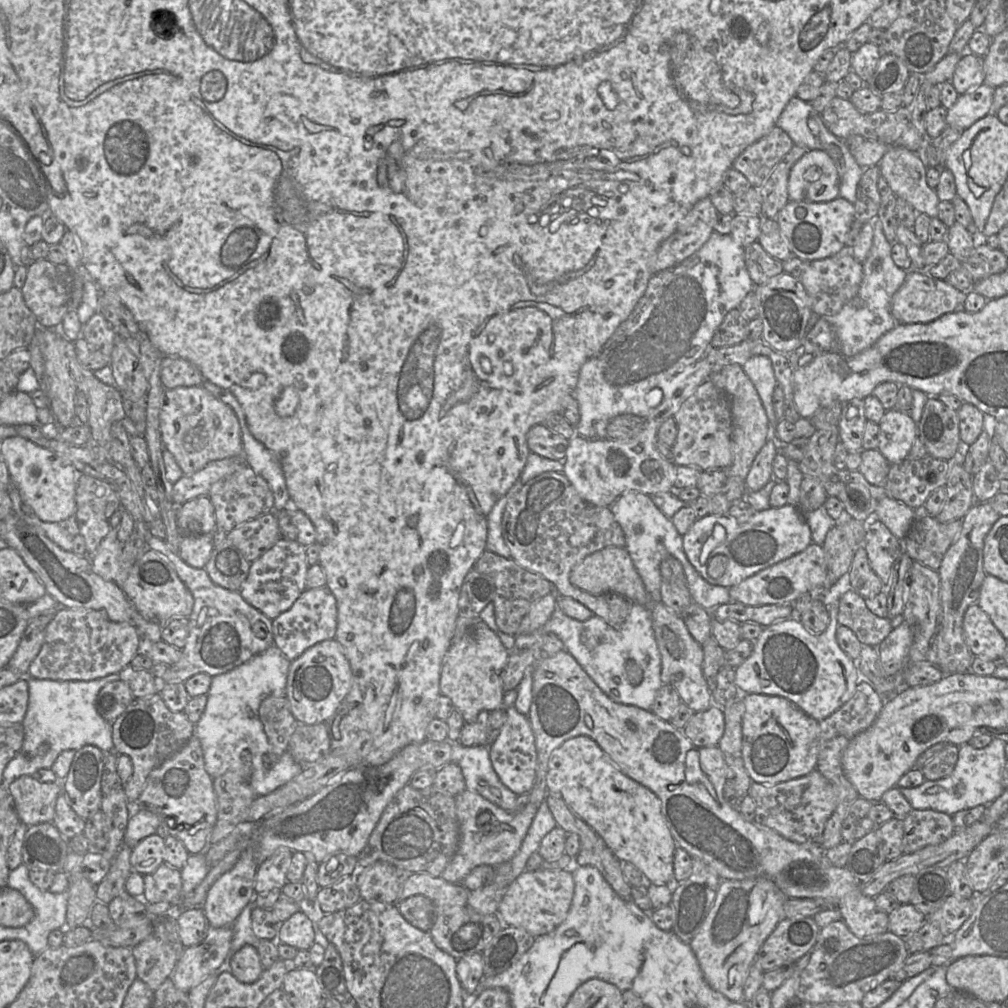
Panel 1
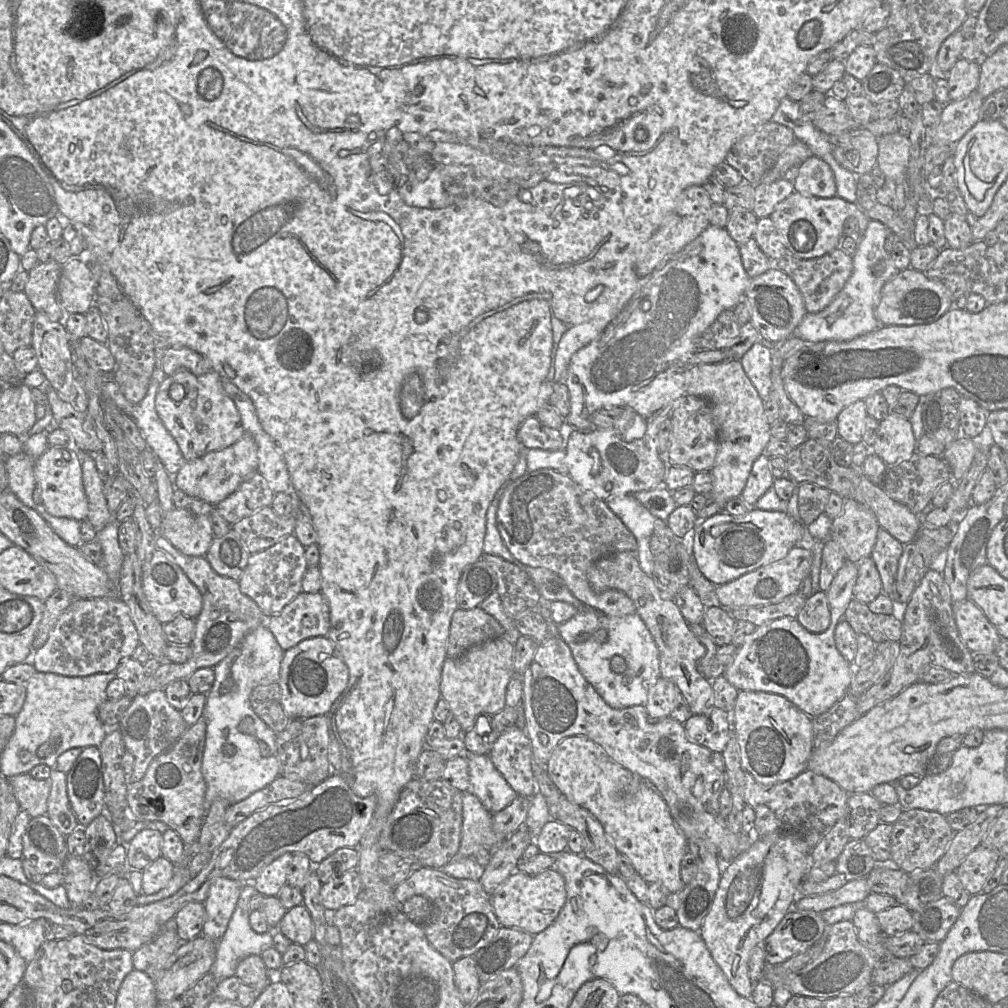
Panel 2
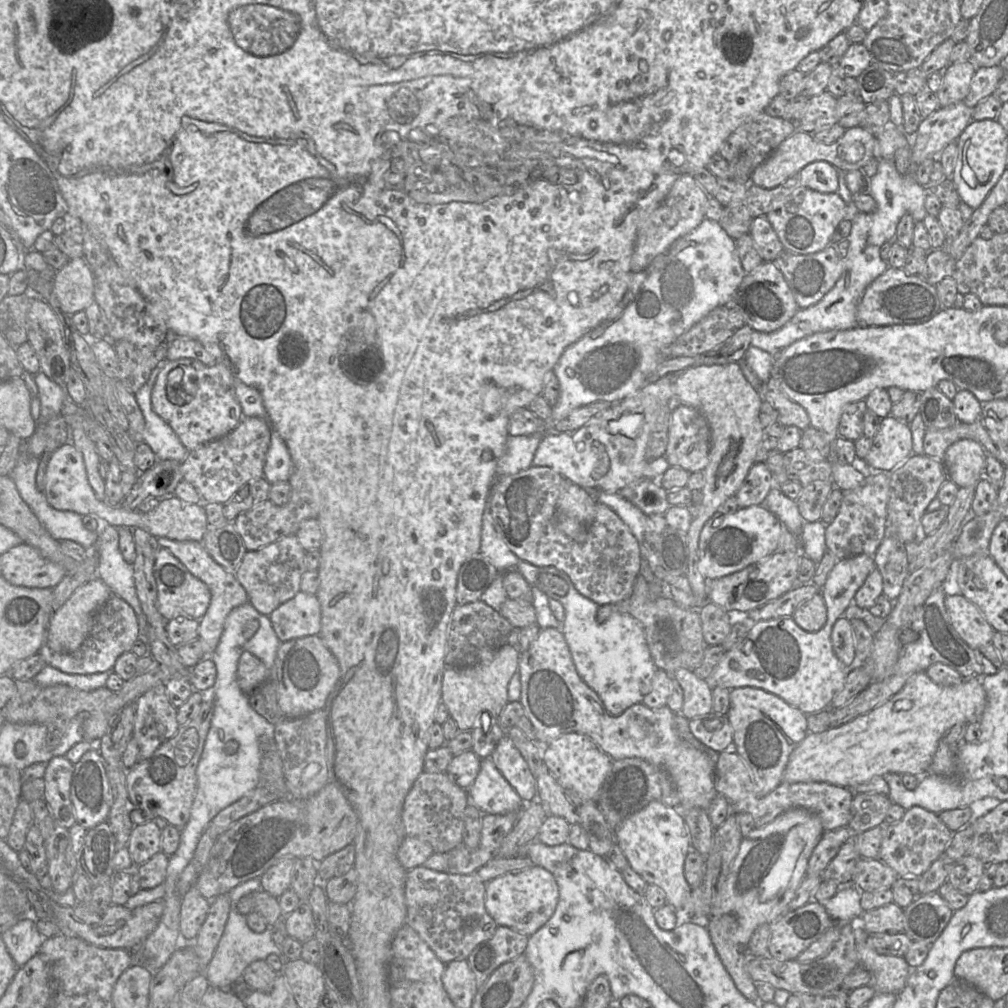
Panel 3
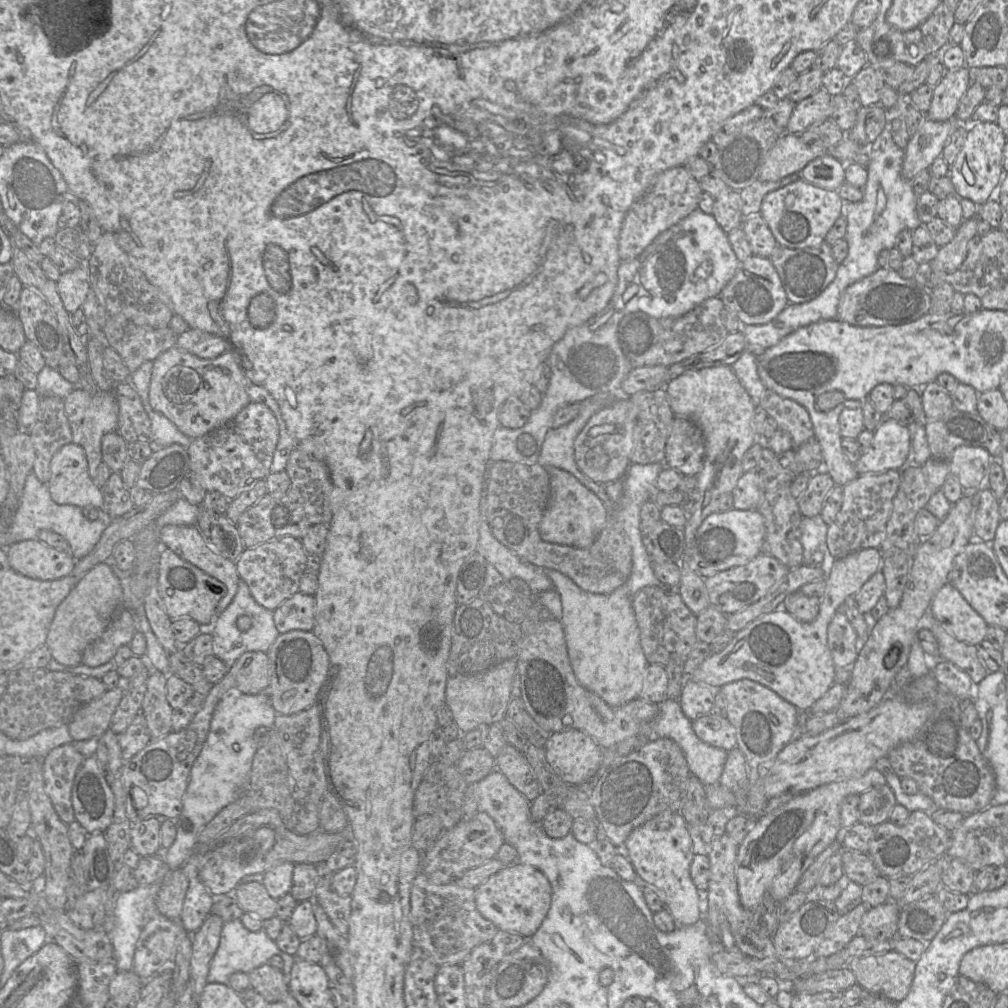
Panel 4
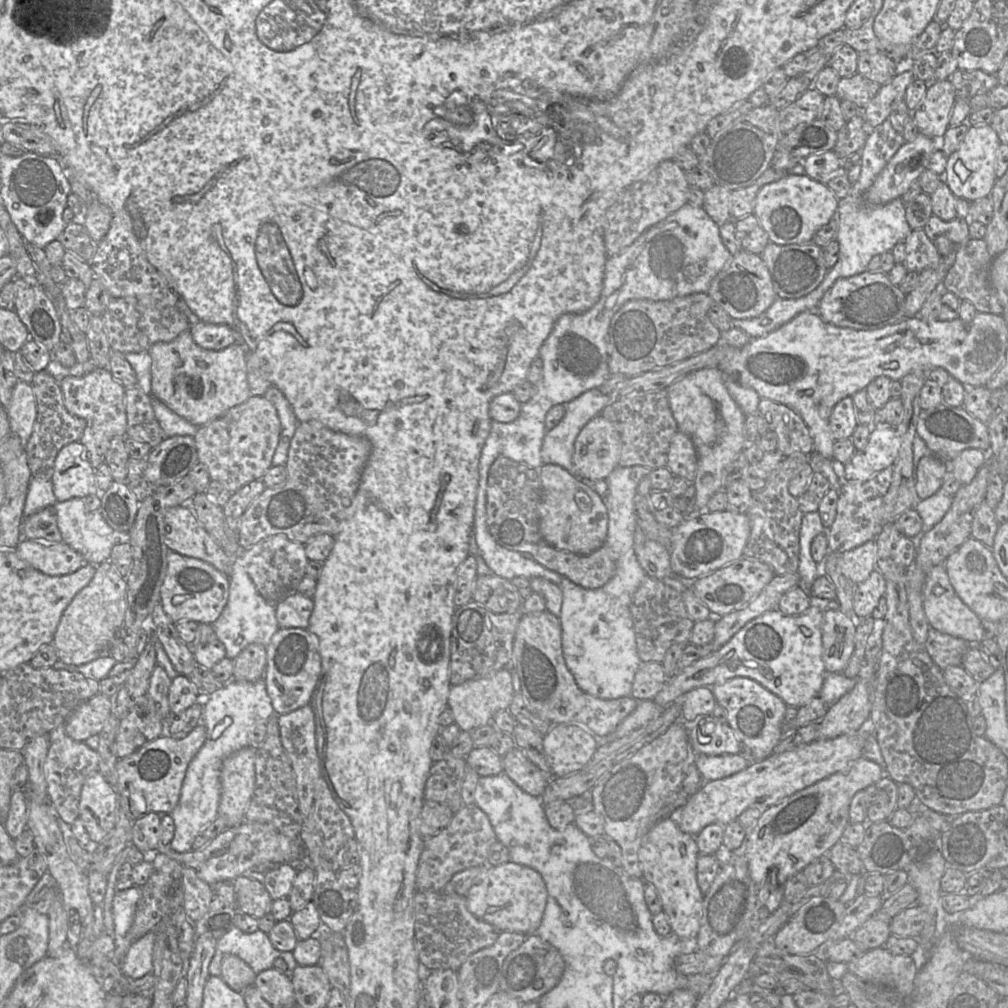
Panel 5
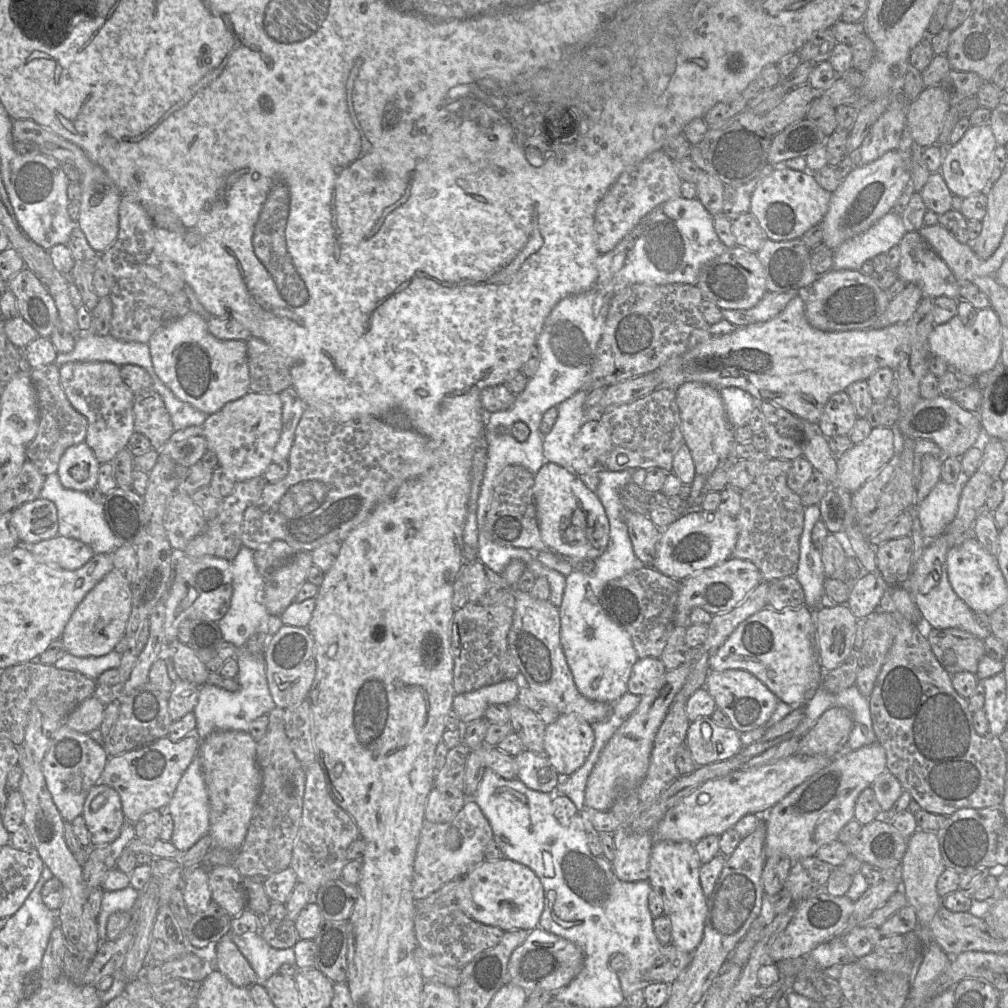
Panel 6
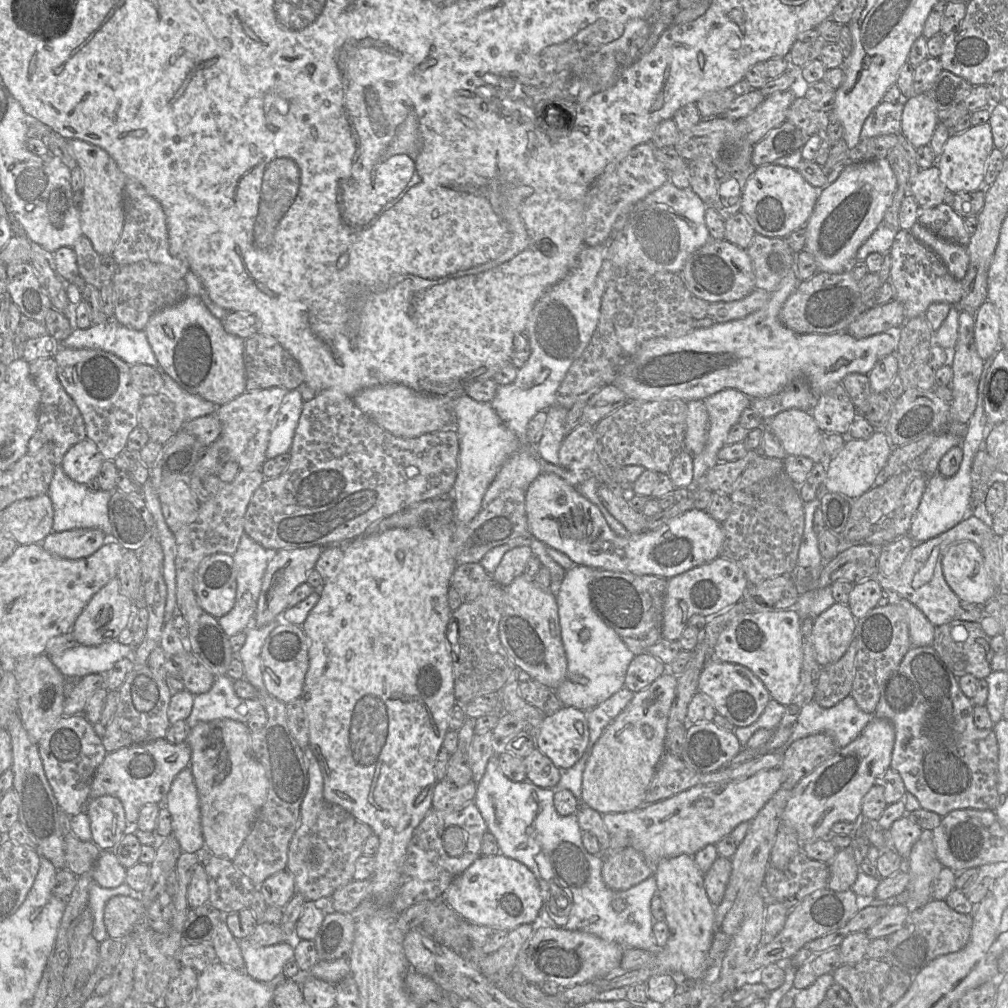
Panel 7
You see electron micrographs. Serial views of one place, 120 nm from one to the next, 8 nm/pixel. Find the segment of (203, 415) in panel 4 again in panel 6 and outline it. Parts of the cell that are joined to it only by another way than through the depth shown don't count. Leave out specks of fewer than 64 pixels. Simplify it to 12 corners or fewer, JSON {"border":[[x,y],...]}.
{"border":[[189,311],[147,343],[156,375],[211,415],[249,390],[247,344]]}

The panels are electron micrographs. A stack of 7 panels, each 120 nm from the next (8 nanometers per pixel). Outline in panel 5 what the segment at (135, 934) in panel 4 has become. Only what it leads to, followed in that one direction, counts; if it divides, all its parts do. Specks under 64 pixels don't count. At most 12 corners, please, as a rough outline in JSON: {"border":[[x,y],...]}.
{"border":[[141,887],[117,891],[113,899],[113,939],[120,960],[132,945],[133,924]]}

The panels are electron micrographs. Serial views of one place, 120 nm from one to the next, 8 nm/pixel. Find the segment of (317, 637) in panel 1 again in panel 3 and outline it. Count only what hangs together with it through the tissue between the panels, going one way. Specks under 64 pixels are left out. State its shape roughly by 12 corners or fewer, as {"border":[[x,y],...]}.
{"border":[[299,591],[270,615],[281,642],[321,630],[315,594]]}

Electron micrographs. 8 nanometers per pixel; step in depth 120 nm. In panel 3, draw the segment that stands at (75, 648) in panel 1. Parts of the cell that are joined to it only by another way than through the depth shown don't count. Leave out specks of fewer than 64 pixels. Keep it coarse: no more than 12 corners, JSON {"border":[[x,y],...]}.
{"border":[[112,594],[76,651],[44,643],[46,665],[68,674],[101,673],[138,637],[133,608]]}

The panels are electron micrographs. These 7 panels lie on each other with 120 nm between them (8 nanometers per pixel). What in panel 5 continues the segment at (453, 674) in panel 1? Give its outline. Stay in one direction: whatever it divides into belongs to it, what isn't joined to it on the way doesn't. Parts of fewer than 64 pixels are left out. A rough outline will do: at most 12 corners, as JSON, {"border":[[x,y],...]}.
{"border":[[498,670],[451,686],[454,723],[471,731],[507,710],[512,675]]}

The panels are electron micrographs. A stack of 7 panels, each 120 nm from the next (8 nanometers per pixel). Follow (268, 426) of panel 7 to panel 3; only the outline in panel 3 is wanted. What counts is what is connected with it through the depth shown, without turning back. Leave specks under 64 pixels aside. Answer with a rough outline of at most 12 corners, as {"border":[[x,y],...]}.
{"border":[[243,417],[188,452],[182,480],[225,504],[263,477],[270,429]]}

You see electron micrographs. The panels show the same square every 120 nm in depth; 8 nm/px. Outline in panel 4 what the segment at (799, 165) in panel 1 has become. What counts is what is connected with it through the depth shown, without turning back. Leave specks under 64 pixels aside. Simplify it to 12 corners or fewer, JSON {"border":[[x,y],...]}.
{"border":[[830,155],[810,161],[800,178],[836,191],[845,181],[841,162]]}

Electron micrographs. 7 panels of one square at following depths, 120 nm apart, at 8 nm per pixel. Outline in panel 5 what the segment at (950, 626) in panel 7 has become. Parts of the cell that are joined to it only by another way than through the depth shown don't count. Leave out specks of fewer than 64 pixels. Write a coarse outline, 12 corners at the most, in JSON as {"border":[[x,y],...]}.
{"border":[[930,627],[925,649],[941,670],[962,666],[970,644]]}

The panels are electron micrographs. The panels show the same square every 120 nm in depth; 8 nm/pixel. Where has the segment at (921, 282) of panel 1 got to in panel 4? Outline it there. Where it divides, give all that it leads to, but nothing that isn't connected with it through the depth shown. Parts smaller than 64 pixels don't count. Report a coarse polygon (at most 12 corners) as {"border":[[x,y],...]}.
{"border":[[879,268],[845,289],[836,319],[907,324],[929,314],[931,291]]}

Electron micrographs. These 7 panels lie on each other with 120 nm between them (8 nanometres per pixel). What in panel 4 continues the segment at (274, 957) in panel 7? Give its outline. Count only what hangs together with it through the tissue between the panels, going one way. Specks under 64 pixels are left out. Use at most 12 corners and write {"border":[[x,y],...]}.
{"border":[[240,919],[223,925],[207,983],[228,984],[272,956],[289,976],[296,956],[278,948],[264,930],[251,932]]}

